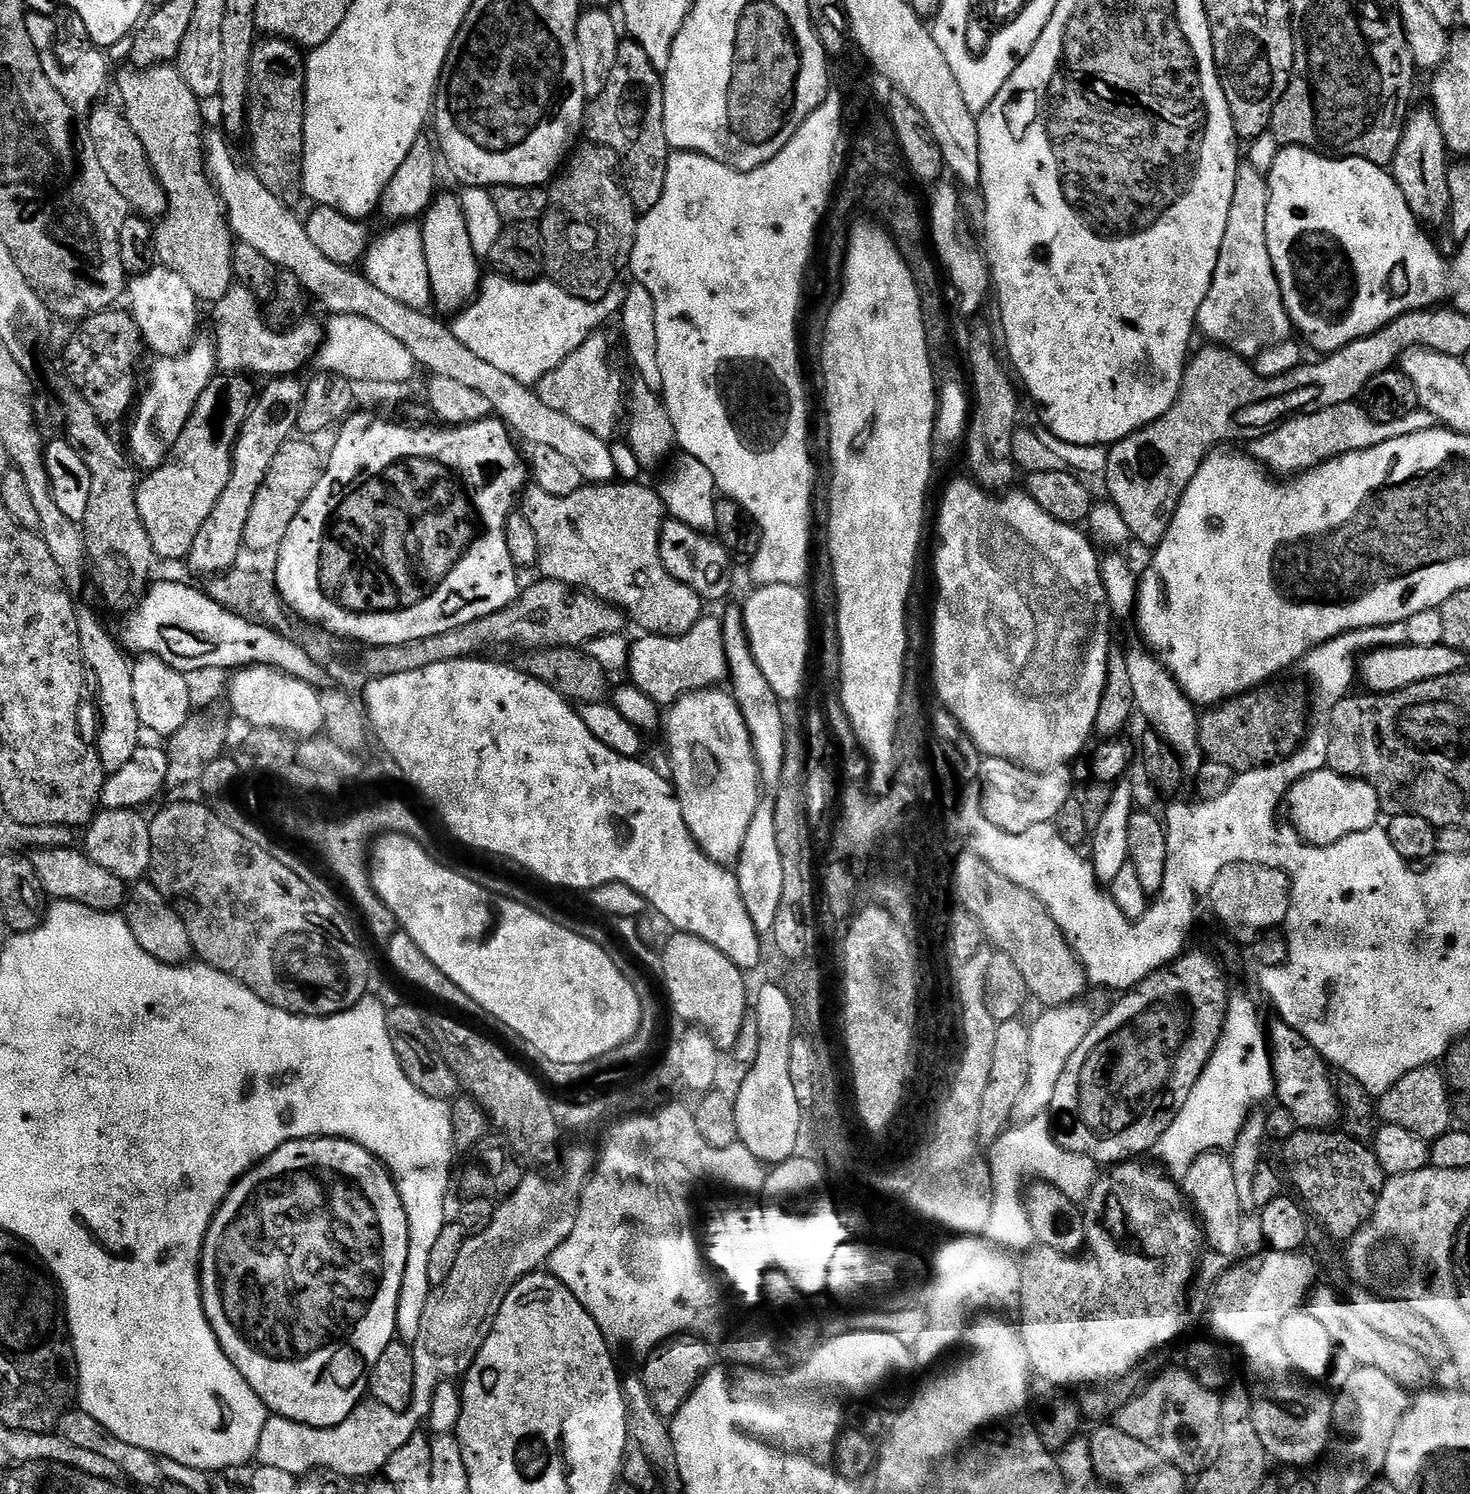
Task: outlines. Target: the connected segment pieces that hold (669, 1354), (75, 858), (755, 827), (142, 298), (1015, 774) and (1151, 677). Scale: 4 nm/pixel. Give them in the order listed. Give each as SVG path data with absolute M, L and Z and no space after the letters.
M695 1334L673 1336L671 1340L659 1344L647 1353L642 1371L642 1379L646 1386L646 1394L650 1398L652 1408L660 1416L671 1418L682 1410L682 1406L690 1398L693 1390L699 1386L700 1380L714 1367L714 1352L708 1349L709 1341Z
M41 848L31 857L38 882L53 901L72 900L99 912L119 913L126 903L126 884L110 870L102 870L83 851L71 848Z
M761 802L750 821L750 830L746 830L746 842L742 842L740 856L735 862L734 871L738 878L738 886L742 890L742 900L746 902L746 912L754 922L756 931L761 934L771 933L774 918L778 918L778 906L782 902L782 886L786 883L786 870L782 868L782 850L778 850L778 822L776 821L776 805L772 802Z
M157 266L141 276L132 276L126 284L126 300L132 303L130 311L138 322L145 345L153 348L157 357L180 356L197 339L196 323L200 320L196 313L198 301L182 274L174 274L174 270Z
M989 756L981 759L979 779L984 780L982 807L985 818L1004 832L1020 834L1030 826L1050 824L1055 821L1058 810L1073 799L1072 776L1067 767L1054 768L1050 772L1030 772L1014 762Z
M1128 648L1126 652L1130 666L1130 678L1134 682L1134 702L1139 715L1148 719L1147 727L1157 732L1172 747L1185 773L1195 774L1204 765L1205 757L1199 745L1199 720L1197 705L1180 689L1180 683L1168 672L1168 667L1151 655Z

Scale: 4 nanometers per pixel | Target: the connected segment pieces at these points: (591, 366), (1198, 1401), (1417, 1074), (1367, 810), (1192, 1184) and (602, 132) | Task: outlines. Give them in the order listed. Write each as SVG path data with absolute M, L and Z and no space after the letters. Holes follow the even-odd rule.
M597 330L588 336L574 354L534 385L534 391L546 406L558 410L558 414L566 414L578 426L586 426L590 434L611 441L624 408L624 376L612 365L612 344L602 333Z
M1186 1370L1164 1372L1156 1381L1154 1380L1117 1412L1114 1416L1115 1427L1138 1438L1138 1442L1150 1446L1150 1450L1154 1450L1154 1454L1162 1454L1162 1458L1166 1458L1166 1462L1178 1466L1178 1470L1184 1473L1185 1477L1195 1478L1201 1472L1205 1472L1207 1468L1212 1468L1220 1456L1221 1397L1215 1392L1206 1390L1206 1386L1198 1383Z
M1429 1066L1410 1070L1390 1090L1386 1090L1378 1100L1378 1116L1384 1124L1402 1126L1418 1134L1423 1140L1433 1142L1445 1135L1453 1127L1452 1100L1447 1080L1439 1067Z
M1331 770L1310 772L1294 785L1286 797L1286 816L1296 833L1307 844L1326 846L1350 834L1377 827L1382 813L1374 786L1365 780L1351 780ZM1288 808L1288 816L1287 816Z
M1223 1151L1202 1154L1188 1167L1188 1172L1182 1177L1182 1191L1188 1197L1204 1233L1207 1247L1218 1254L1235 1257L1238 1250L1238 1230L1242 1219L1242 1209L1238 1200L1237 1187L1234 1186L1233 1167L1230 1159Z
M631 38L621 39L606 90L587 105L586 136L591 143L614 150L620 160L622 183L637 213L654 210L666 186L670 155L664 129L664 82L661 72L647 57L646 50Z

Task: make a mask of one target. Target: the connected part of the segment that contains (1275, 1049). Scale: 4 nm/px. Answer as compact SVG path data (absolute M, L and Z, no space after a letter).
M1276 1022L1266 1032L1272 1057L1272 1073L1276 1079L1276 1095L1279 1107L1290 1110L1294 1114L1297 1129L1323 1132L1332 1130L1341 1123L1340 1099L1336 1093L1336 1081L1333 1069L1324 1055L1302 1034L1291 1028L1289 1024Z

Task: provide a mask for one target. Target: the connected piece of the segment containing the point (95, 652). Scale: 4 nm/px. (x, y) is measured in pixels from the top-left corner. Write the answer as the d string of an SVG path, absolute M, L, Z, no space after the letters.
M77 607L76 617L86 688L90 696L96 699L96 708L100 711L100 733L94 739L94 747L104 763L105 773L111 774L126 766L126 762L142 744L142 727L134 702L133 661L122 647L121 641L117 637L115 640L108 633L107 626L100 621L100 616L94 609Z

